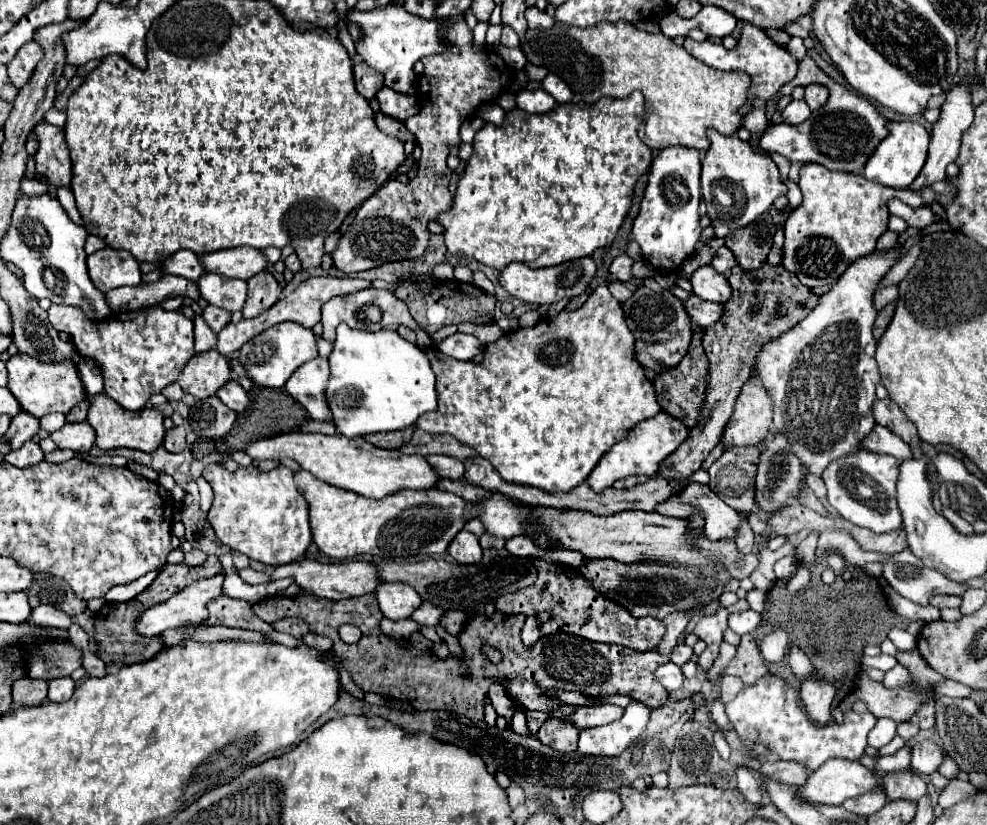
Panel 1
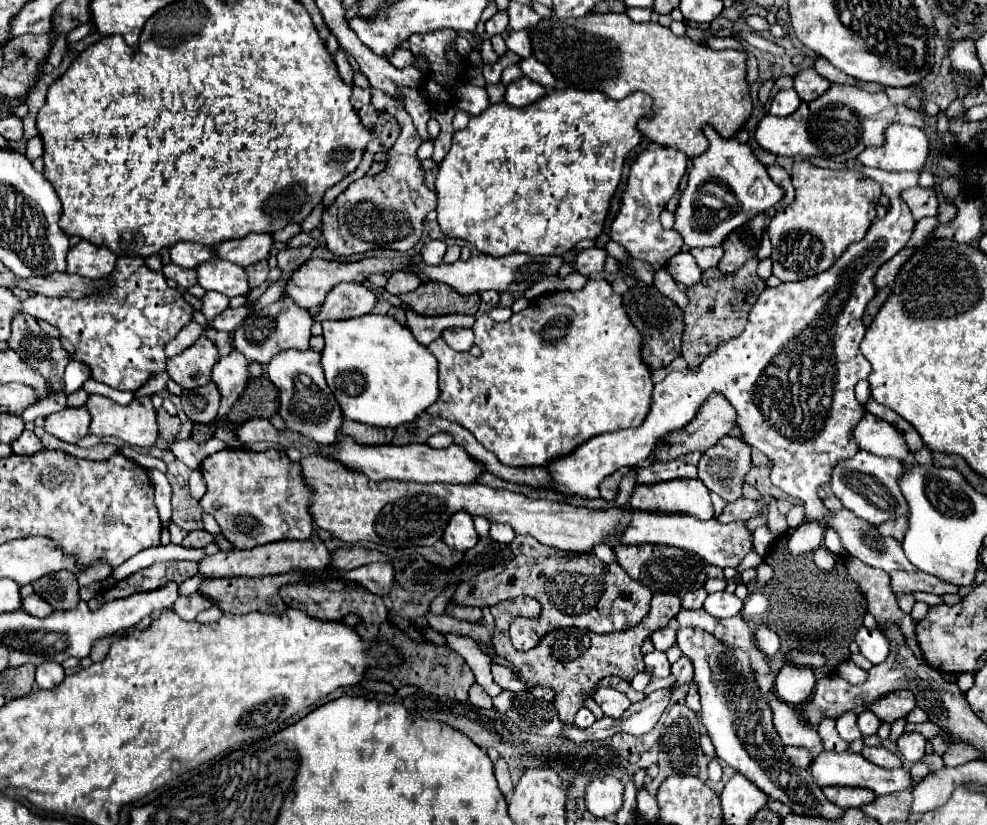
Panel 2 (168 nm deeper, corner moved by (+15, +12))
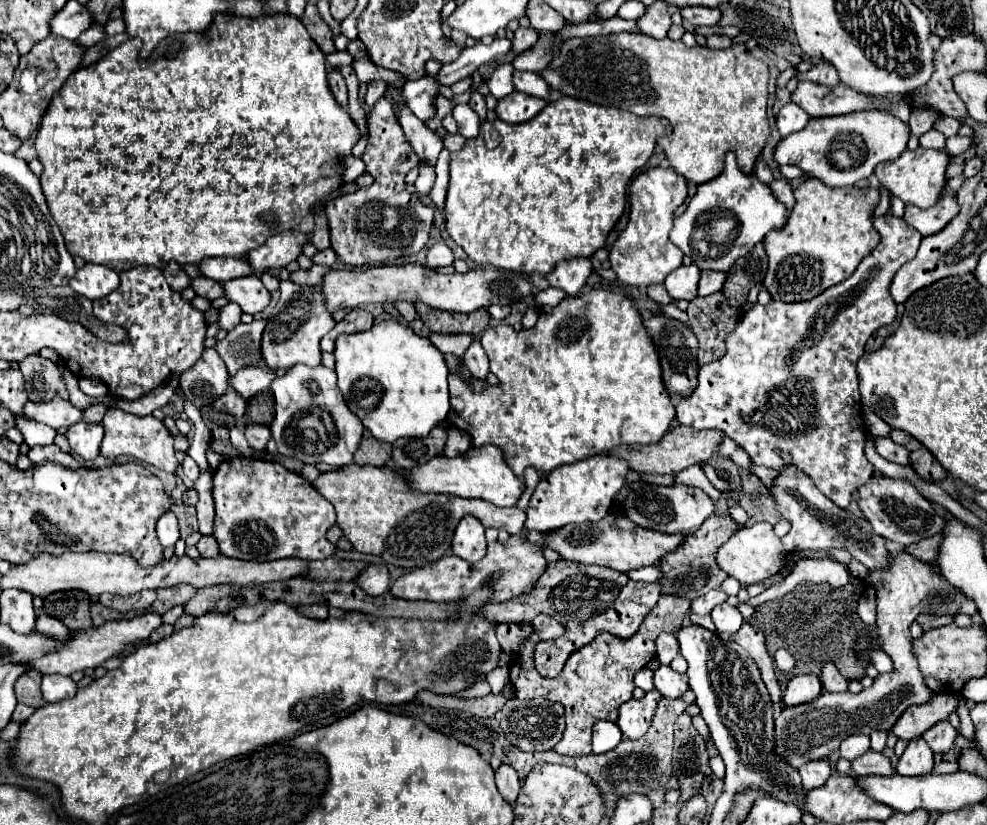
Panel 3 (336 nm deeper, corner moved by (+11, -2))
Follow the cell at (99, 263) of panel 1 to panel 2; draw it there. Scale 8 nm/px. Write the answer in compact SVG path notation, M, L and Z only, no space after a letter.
M81 241L67 253L67 271L89 279L109 277L117 265L117 255L105 245Z

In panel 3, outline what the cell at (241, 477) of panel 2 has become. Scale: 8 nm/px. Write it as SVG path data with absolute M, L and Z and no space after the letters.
M235 457L225 459L213 479L215 525L213 535L225 557L249 561L275 559L327 559L335 545L327 539L327 529L335 525L335 507L317 493L301 475L287 471L281 463Z

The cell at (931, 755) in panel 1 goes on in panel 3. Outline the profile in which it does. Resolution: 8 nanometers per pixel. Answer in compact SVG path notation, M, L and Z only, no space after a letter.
M925 739L909 741L905 753L895 767L899 775L927 775L933 771L933 751Z

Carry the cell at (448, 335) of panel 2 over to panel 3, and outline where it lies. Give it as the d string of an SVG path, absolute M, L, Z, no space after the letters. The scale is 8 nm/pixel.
M475 339L471 343L471 347L467 349L465 365L469 367L469 371L473 373L475 379L485 379L487 377L487 373L489 373L489 359L487 359L487 353L483 351L479 339Z

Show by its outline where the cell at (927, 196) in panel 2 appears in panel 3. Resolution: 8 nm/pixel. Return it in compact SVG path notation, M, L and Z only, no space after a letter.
M943 195L941 203L929 209L919 209L919 207L905 207L905 221L913 225L921 235L935 235L941 231L955 215L959 213L957 201L953 195Z

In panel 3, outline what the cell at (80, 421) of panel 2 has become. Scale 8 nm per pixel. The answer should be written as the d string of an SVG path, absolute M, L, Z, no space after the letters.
M75 423L73 427L69 427L67 431L67 439L69 445L73 449L73 453L77 453L79 457L91 461L99 455L99 447L103 441L103 425L95 425L95 423Z

